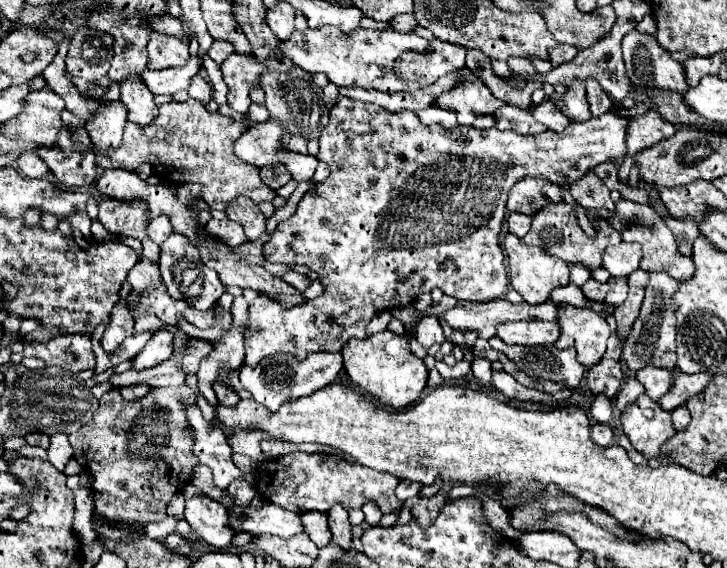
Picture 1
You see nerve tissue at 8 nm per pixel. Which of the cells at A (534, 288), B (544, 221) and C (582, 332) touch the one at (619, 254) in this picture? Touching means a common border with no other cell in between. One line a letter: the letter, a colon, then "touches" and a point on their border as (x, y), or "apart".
A: apart
B: touches (604, 249)
C: apart

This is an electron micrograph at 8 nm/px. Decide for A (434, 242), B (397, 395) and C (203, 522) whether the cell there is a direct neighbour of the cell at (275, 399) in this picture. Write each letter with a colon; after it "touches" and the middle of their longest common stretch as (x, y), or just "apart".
A: touches (290, 356)
B: touches (342, 361)
C: apart

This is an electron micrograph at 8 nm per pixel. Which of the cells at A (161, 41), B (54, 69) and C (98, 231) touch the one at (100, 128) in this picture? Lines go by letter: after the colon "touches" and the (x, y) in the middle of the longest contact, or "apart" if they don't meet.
A: apart
B: touches (95, 112)
C: apart

